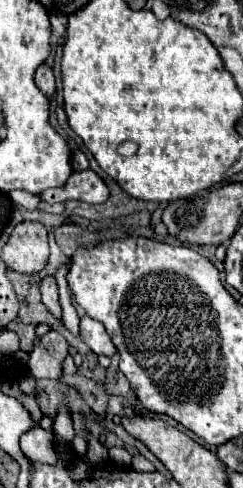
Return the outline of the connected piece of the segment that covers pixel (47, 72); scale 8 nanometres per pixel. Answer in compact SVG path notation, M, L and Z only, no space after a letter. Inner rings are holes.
M42 64L42 66L36 70L34 82L36 82L36 86L44 92L44 96L46 96L48 100L54 98L54 90L56 90L56 86L54 86L54 76L52 76L52 70L50 70L48 64Z

